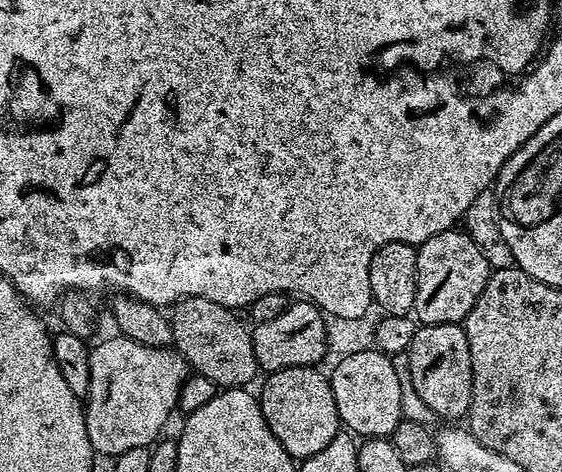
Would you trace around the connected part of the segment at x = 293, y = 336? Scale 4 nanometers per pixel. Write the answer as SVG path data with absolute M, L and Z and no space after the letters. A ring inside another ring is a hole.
M308 301L290 302L286 310L279 314L279 317L274 317L271 321L266 321L252 328L254 357L258 368L262 372L268 373L288 367L312 367L320 364L320 359L324 357L325 353L327 354L327 348L330 346L326 324L326 316L321 308L315 306L314 303Z

